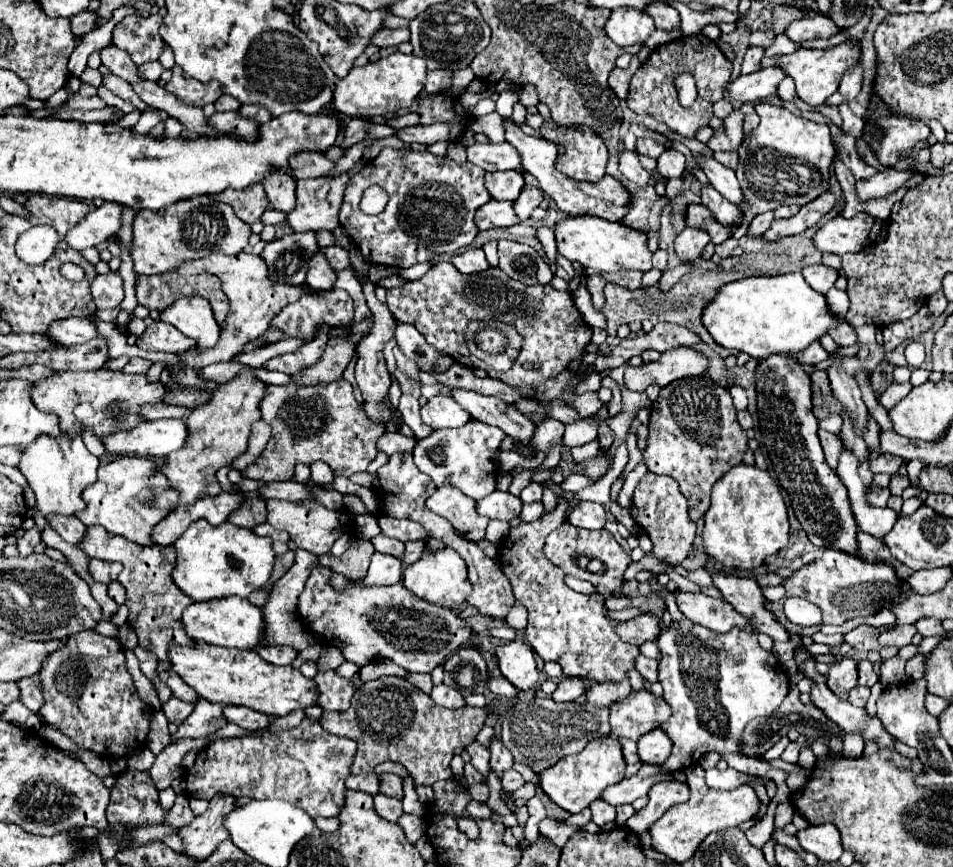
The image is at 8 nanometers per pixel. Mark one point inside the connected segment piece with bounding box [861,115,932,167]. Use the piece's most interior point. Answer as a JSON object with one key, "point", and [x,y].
{"point":[902,134]}

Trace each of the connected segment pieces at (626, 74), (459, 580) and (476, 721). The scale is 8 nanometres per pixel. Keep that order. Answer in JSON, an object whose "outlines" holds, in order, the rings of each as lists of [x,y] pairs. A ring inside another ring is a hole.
{"outlines":[[[[634,55],[632,57],[632,63],[626,67],[626,69],[612,69],[612,75],[608,77],[608,85],[612,87],[612,91],[620,97],[620,99],[626,99],[628,97],[628,83],[632,79],[632,75],[638,71],[640,67],[640,61],[638,57]]],[[[450,547],[440,549],[436,555],[424,553],[416,563],[412,563],[412,565],[408,565],[404,569],[402,583],[416,597],[420,597],[420,599],[424,599],[428,603],[436,603],[440,607],[448,607],[448,609],[462,607],[466,597],[472,593],[472,585],[470,585],[468,573],[466,573],[466,563]]],[[[380,677],[358,687],[348,711],[324,711],[320,725],[332,735],[358,743],[352,773],[370,773],[376,765],[392,759],[410,771],[414,785],[432,785],[452,777],[452,757],[458,749],[466,749],[468,743],[474,743],[486,717],[498,707],[500,699],[492,699],[486,707],[464,705],[460,709],[444,709],[410,681],[402,677]]]]}

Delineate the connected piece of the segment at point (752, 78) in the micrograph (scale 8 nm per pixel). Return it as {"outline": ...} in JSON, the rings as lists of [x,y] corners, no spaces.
{"outline":[[[768,67],[750,75],[740,75],[736,83],[730,83],[730,99],[736,103],[756,103],[778,97],[778,85],[784,77],[782,67]]]}

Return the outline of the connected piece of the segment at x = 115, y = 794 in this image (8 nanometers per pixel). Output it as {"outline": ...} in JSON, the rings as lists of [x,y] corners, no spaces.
{"outline":[[[128,769],[116,777],[106,815],[112,825],[154,825],[164,823],[168,811],[158,803],[158,789],[150,773]]]}

